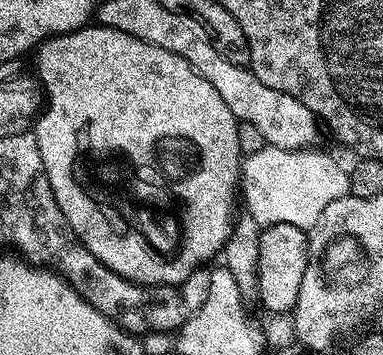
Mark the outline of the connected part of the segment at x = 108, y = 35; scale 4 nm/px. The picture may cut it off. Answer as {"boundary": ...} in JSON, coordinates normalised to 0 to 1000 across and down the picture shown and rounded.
{"boundary":[[[219,70],[198,87],[183,87],[167,99],[144,99],[133,110],[115,110],[89,146],[94,166],[91,200],[102,208],[99,242],[110,265],[120,270],[117,299],[107,321],[86,349],[89,386],[128,392],[128,363],[138,363],[138,324],[159,318],[243,318],[243,324],[311,324],[311,414],[326,414],[332,428],[347,425],[352,392],[342,380],[379,375],[384,386],[420,386],[436,431],[446,437],[441,459],[446,482],[462,487],[509,487],[488,504],[478,504],[462,521],[462,538],[478,549],[483,586],[465,597],[478,623],[478,642],[462,651],[462,693],[441,724],[441,746],[399,746],[405,730],[368,730],[366,693],[332,696],[342,673],[311,673],[290,662],[269,662],[258,673],[258,606],[269,586],[238,572],[201,572],[201,577],[157,577],[159,600],[180,611],[178,634],[201,645],[198,668],[253,724],[253,735],[272,741],[295,769],[305,769],[319,786],[334,786],[339,797],[366,803],[454,803],[483,794],[507,763],[522,761],[551,727],[580,710],[582,693],[608,625],[608,592],[603,577],[619,555],[619,518],[627,513],[629,434],[619,403],[621,344],[614,324],[587,285],[577,285],[577,268],[525,206],[514,206],[480,166],[420,138],[410,127],[389,127],[366,110],[350,110],[345,99],[316,93],[300,82],[285,82],[266,70]]]}

